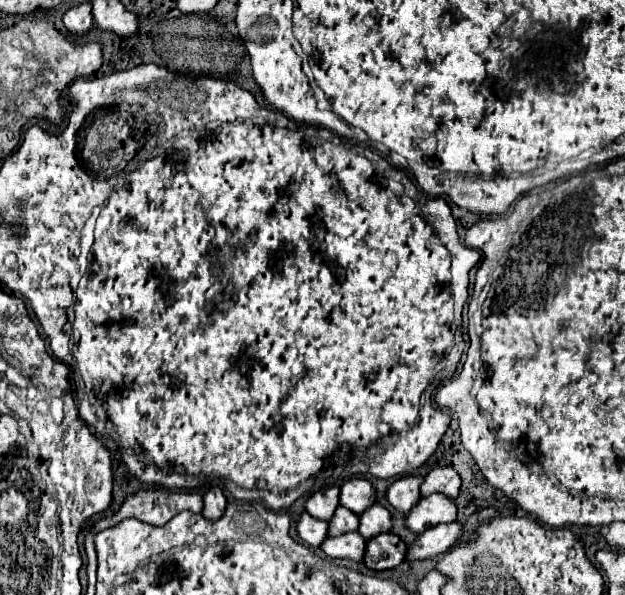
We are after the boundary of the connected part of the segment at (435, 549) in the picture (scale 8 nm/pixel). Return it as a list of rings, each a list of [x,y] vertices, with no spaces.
[[[450,522],[450,524],[438,524],[434,528],[428,528],[424,534],[418,536],[418,540],[408,548],[408,560],[424,560],[444,554],[448,548],[452,548],[462,538],[462,522]]]

